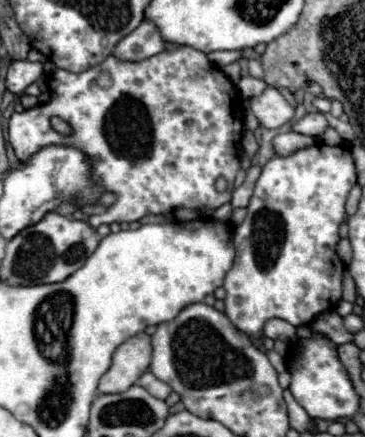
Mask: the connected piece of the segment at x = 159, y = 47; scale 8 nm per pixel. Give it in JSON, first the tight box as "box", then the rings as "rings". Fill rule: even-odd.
{"box":[115,22,163,62],"rings":[[[141,22],[115,46],[115,58],[123,62],[139,62],[163,52],[163,38],[155,24]]]}

